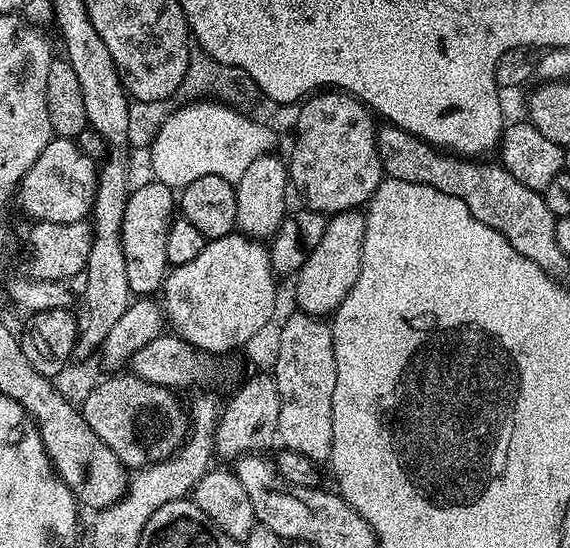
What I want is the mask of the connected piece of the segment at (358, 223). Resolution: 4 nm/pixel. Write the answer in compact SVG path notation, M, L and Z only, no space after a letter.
M362 211L338 212L328 219L325 234L317 242L317 250L307 256L301 270L294 277L295 300L298 311L308 312L311 316L330 317L341 306L345 294L353 290L357 274L361 274L361 254L365 242L366 215Z

